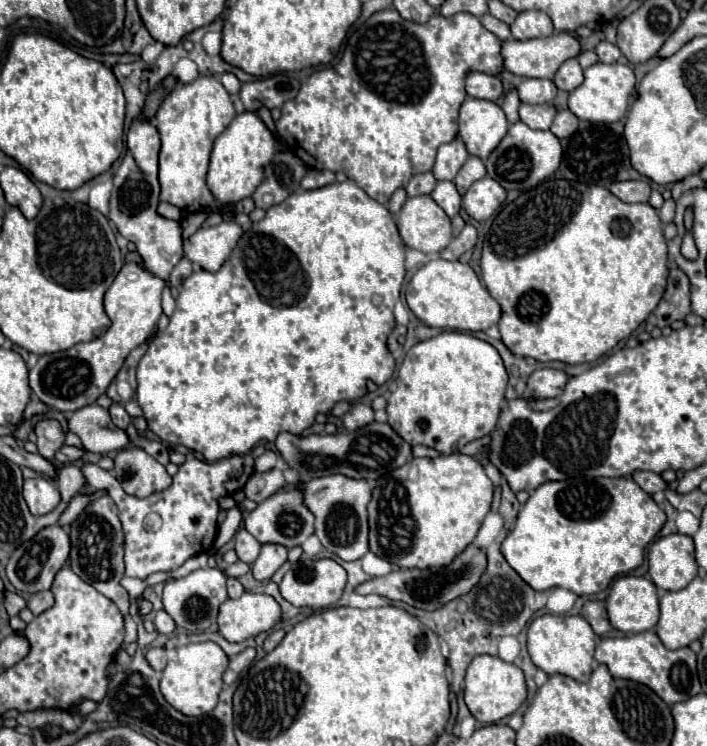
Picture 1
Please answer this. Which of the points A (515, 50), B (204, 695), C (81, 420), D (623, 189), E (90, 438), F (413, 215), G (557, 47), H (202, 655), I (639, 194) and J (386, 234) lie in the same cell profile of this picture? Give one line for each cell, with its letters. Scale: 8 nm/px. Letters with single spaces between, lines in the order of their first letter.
A G
B H
C E
D I
F
J

